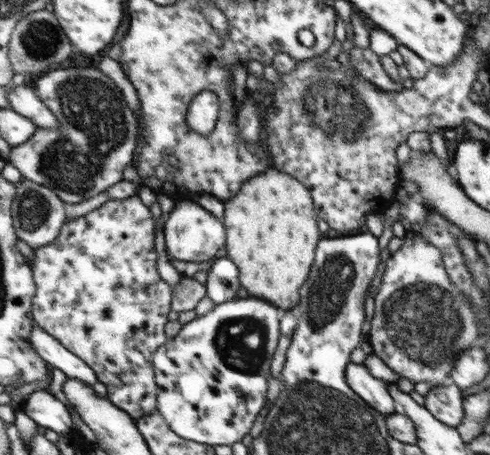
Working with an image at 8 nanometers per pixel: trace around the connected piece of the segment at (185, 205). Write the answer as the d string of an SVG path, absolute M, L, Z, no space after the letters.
M179 201L169 213L166 225L165 248L170 256L184 262L206 262L224 248L224 224L210 211L194 201Z

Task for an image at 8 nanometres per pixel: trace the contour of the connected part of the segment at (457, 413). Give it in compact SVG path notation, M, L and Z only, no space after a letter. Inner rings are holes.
M451 383L432 387L424 398L424 406L438 420L456 429L465 415L461 390Z

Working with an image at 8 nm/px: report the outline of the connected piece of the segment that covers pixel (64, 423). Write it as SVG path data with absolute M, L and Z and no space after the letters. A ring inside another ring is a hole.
M38 388L27 397L28 400L21 405L20 409L37 421L38 425L54 430L59 435L66 434L74 426L68 406L48 390Z

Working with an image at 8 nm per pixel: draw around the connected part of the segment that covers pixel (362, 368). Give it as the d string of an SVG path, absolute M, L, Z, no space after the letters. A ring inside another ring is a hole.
M350 363L345 377L349 387L378 412L388 417L399 411L389 391L389 383L372 376L364 364Z

